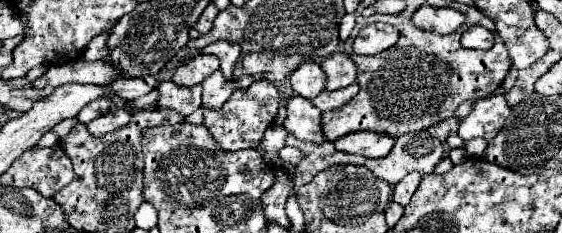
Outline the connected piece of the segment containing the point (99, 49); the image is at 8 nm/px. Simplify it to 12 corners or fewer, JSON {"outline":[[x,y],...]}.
{"outline":[[111,30],[97,34],[81,58],[93,62],[107,58],[107,38]]}

